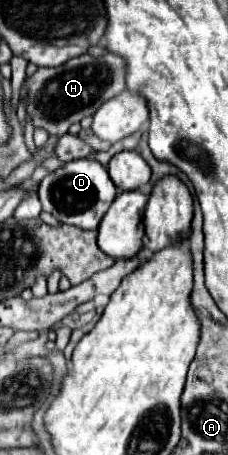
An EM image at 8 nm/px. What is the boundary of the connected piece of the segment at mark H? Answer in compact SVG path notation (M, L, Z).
M84 53L66 61L60 67L38 69L34 77L26 79L26 85L26 111L32 117L34 127L44 127L50 135L66 135L72 123L82 121L86 115L94 115L102 103L126 89L124 59L116 57L114 53L106 53L102 57L92 57Z

